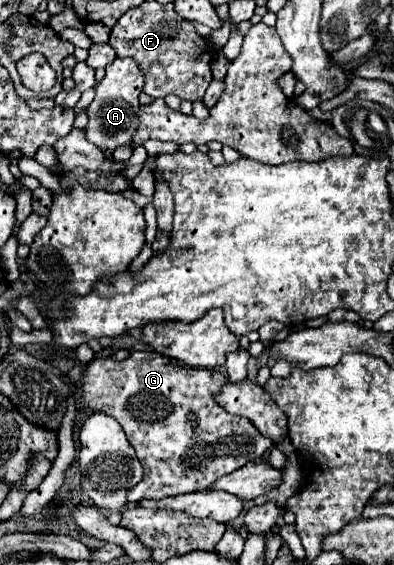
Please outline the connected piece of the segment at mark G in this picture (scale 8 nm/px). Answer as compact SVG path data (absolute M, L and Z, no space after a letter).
M150 350L132 352L122 362L114 358L96 358L86 364L84 380L80 386L80 412L84 412L86 416L96 412L114 416L124 428L130 444L134 446L144 466L144 480L128 492L130 502L140 502L142 498L160 500L166 496L206 490L216 478L232 474L234 470L242 468L252 460L260 460L274 446L274 442L262 436L248 418L232 416L216 406L214 398L226 382L228 378L218 370L184 368L184 364Z

